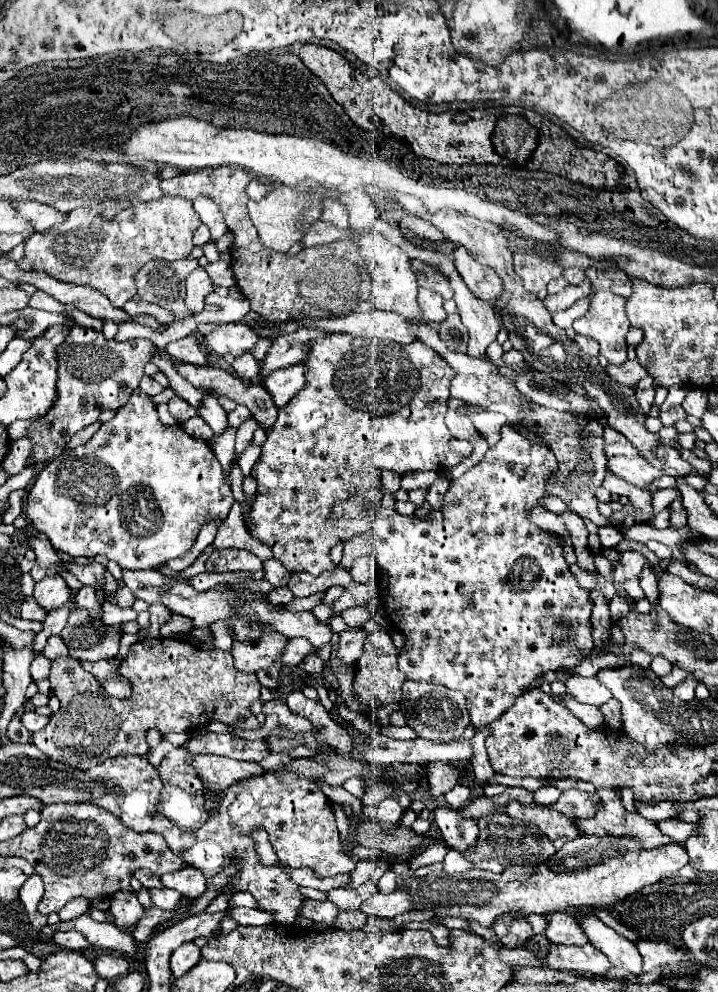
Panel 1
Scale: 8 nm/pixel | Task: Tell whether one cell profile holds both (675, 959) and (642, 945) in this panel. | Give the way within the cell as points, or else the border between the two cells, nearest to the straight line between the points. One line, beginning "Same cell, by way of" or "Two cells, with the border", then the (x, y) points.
Same cell, by way of (658, 957)

